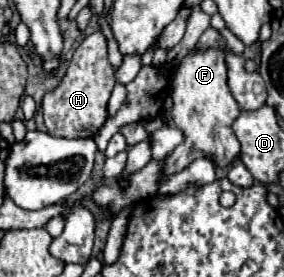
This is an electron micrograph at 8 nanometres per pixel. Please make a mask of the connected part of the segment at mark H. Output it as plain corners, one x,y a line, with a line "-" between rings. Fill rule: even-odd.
99,31
93,35
87,35
81,45
75,49
71,65
61,79
61,83
45,93
41,101
43,119
47,125
47,131
53,137
65,137
65,139
81,139
81,137
97,137
99,129
107,121
107,103
115,85
115,73
111,69
111,63
107,59
107,37

